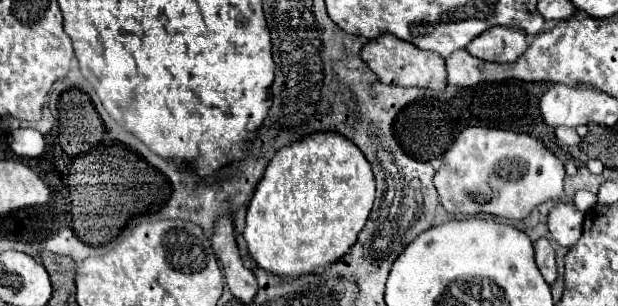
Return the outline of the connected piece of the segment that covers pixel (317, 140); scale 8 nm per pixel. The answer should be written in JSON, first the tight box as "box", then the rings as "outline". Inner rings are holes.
{"box":[242,132,376,278],"outline":[[[316,132],[314,136],[304,136],[298,142],[290,142],[274,154],[248,204],[246,228],[242,232],[248,252],[260,268],[290,278],[312,272],[316,266],[326,266],[340,260],[364,228],[372,210],[374,192],[376,184],[370,162],[352,140],[346,140],[346,136],[338,136],[338,132]]]}

